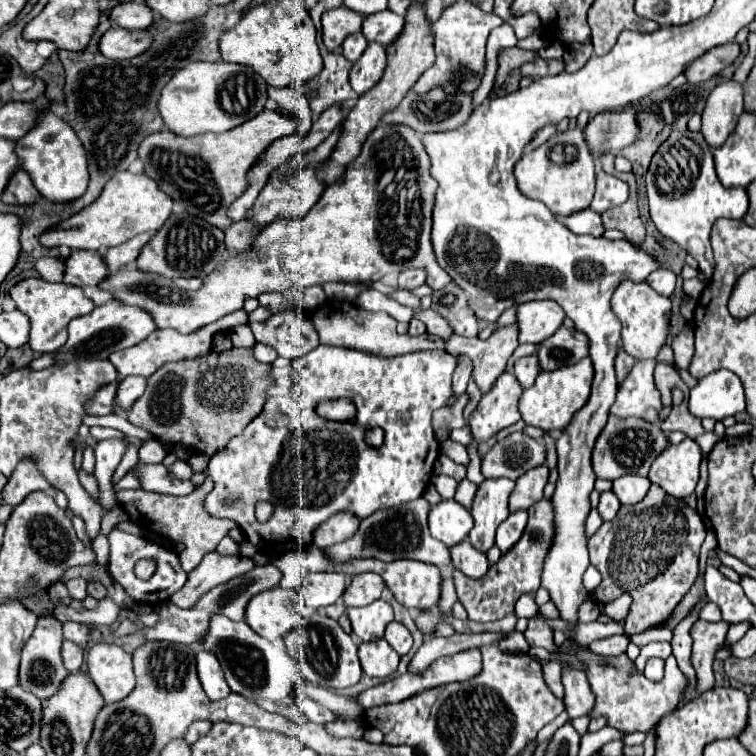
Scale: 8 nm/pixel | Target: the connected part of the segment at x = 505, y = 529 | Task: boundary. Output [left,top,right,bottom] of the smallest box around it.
[496,510,528,552]

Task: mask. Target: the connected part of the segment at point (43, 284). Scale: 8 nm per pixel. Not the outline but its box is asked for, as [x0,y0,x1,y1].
[10,278,94,352]

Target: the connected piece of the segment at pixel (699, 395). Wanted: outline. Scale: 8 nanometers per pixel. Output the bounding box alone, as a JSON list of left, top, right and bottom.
[688,370,746,420]

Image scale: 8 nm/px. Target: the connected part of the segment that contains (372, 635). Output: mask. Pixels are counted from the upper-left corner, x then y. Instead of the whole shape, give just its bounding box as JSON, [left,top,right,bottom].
[346,600,394,640]

